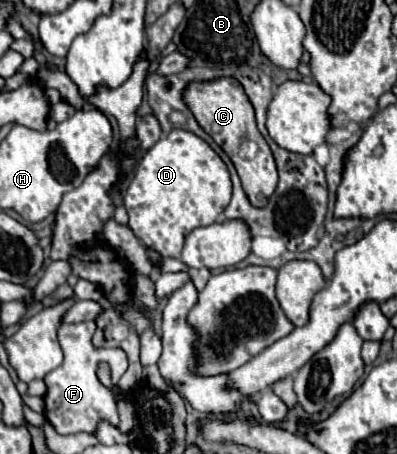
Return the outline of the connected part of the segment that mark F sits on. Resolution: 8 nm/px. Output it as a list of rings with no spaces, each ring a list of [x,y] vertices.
[[[63,323],[59,329],[59,343],[63,349],[63,363],[53,369],[47,377],[47,393],[45,393],[45,419],[55,427],[61,435],[71,433],[95,433],[99,419],[107,419],[109,423],[117,425],[117,403],[111,393],[111,389],[103,387],[97,379],[97,365],[103,361],[111,369],[111,381],[117,383],[119,377],[127,369],[127,355],[123,349],[97,349],[91,343],[91,337],[95,333],[95,323]]]

